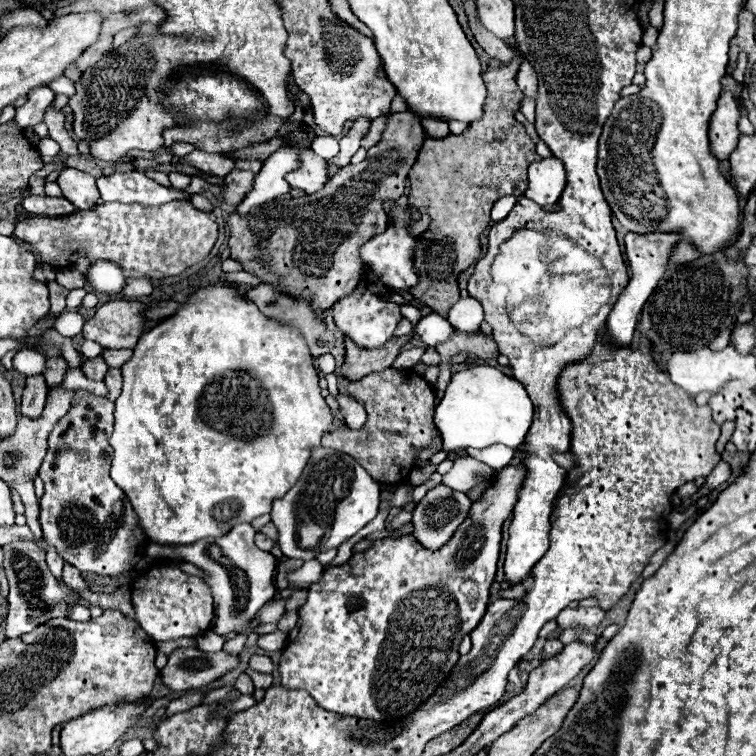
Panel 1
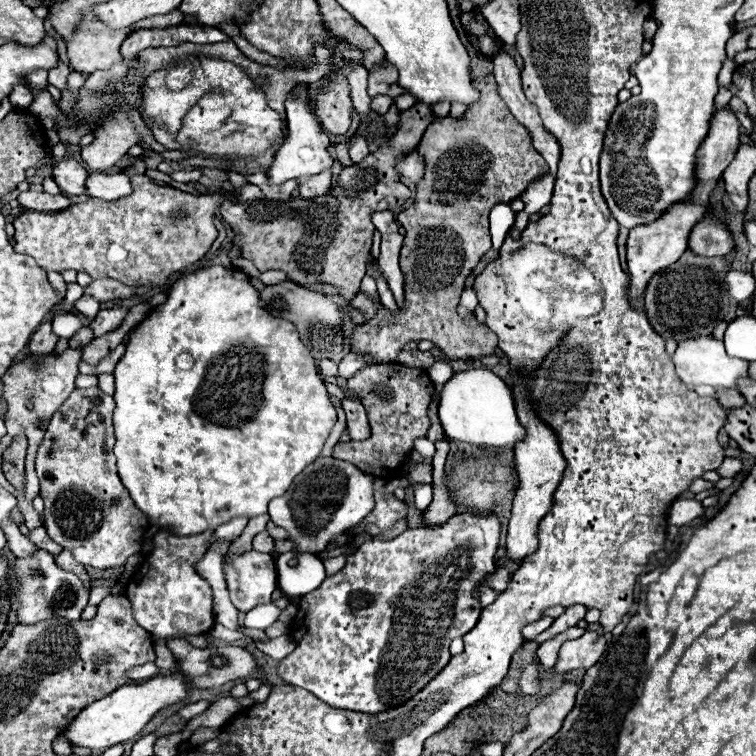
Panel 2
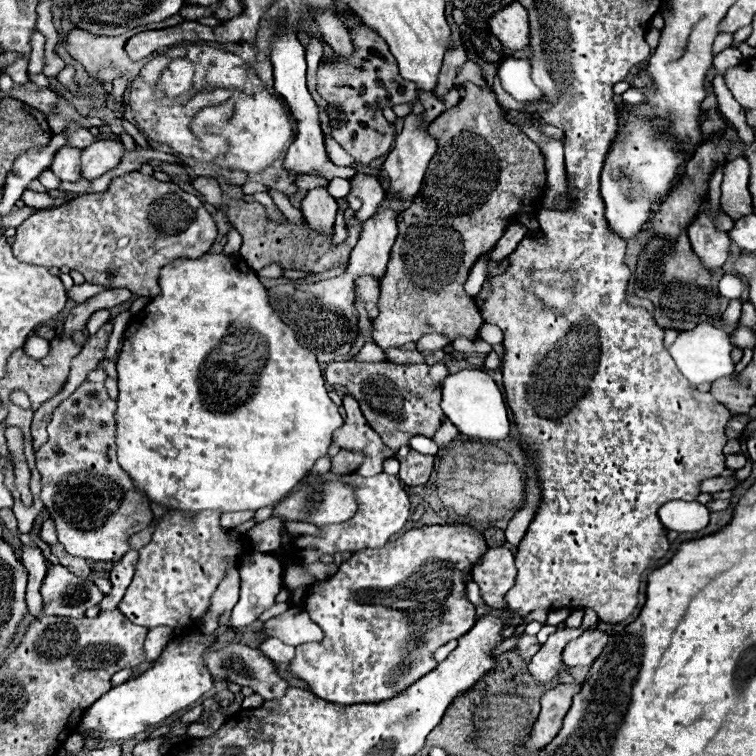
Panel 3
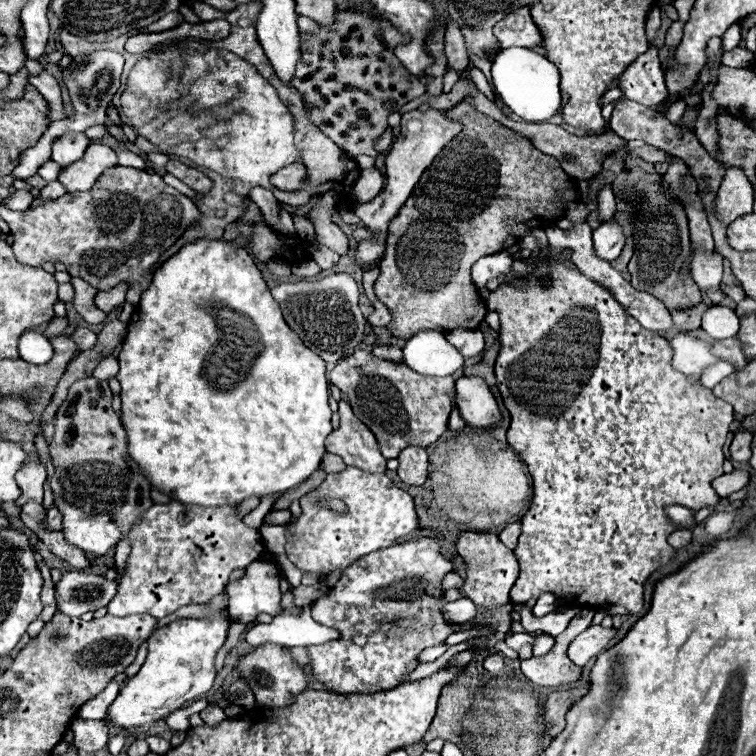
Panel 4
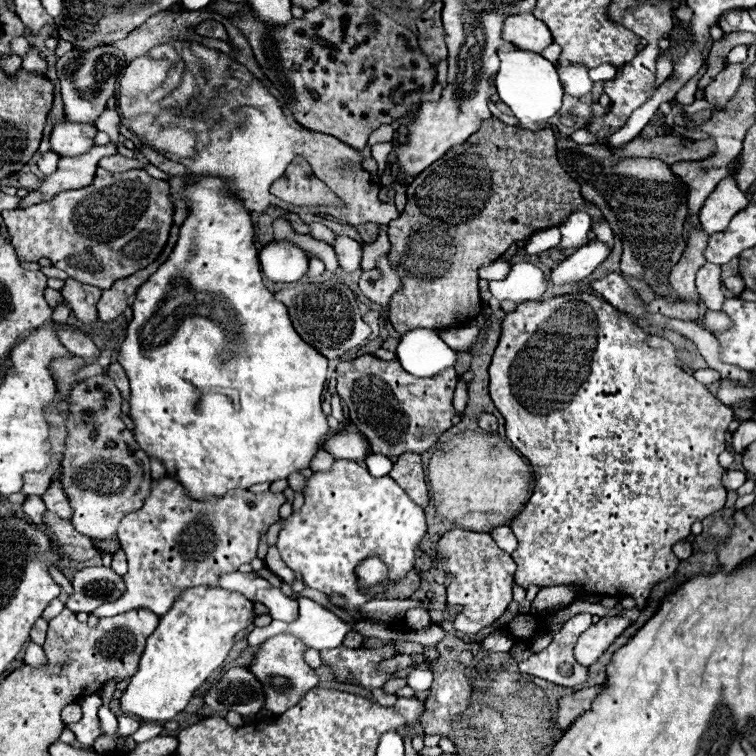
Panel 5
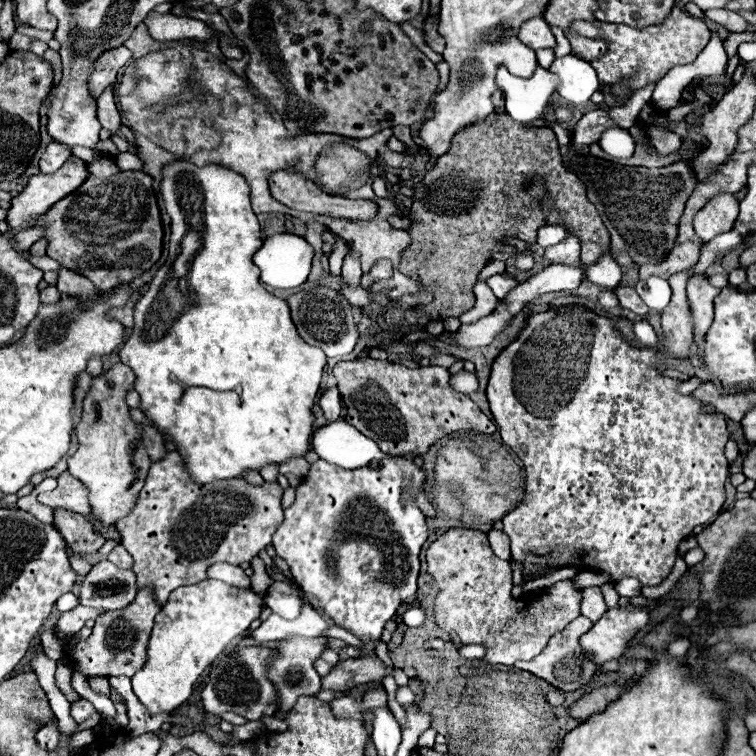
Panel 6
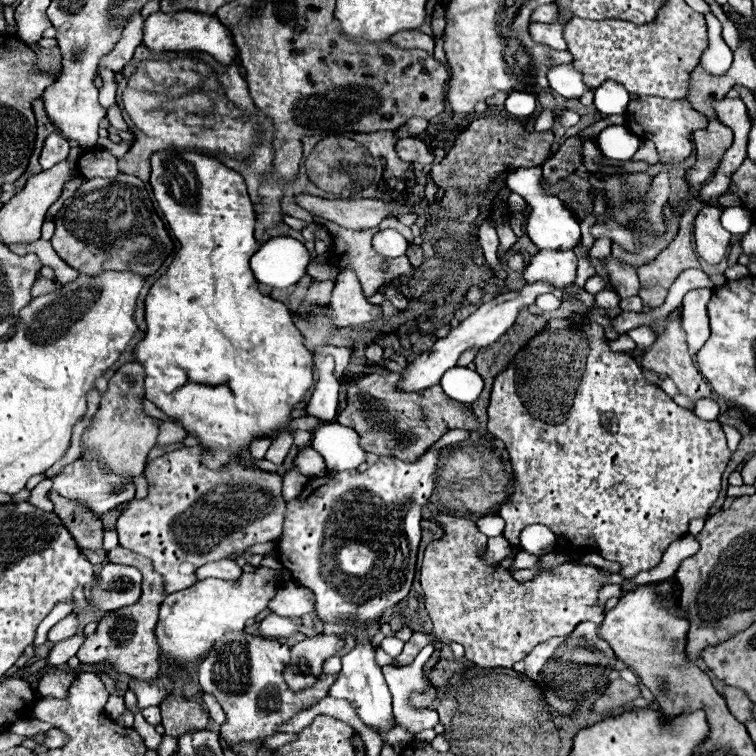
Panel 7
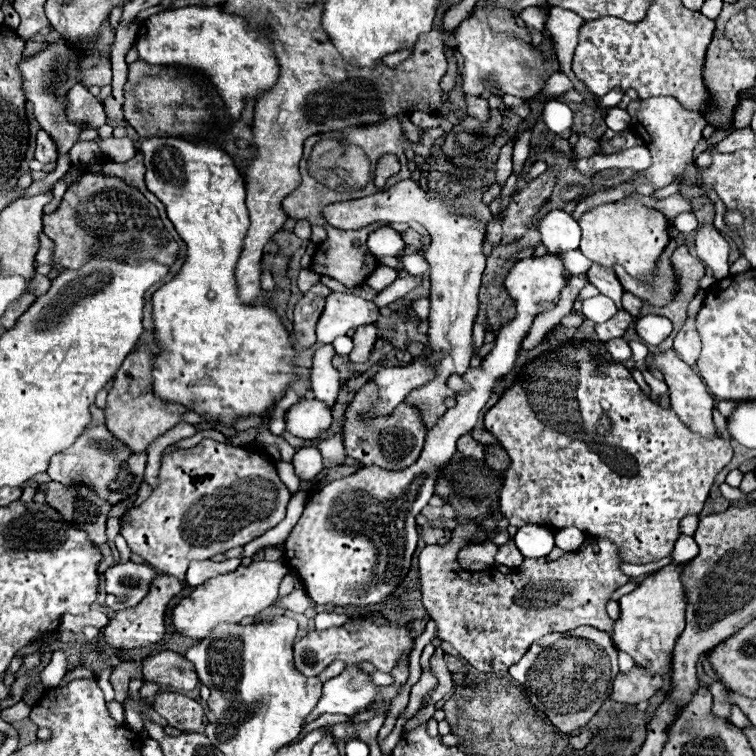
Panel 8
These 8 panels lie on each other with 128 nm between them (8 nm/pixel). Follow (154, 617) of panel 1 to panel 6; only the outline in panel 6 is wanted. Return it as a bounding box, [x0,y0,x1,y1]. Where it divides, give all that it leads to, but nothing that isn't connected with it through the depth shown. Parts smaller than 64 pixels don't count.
[54,452,284,638]

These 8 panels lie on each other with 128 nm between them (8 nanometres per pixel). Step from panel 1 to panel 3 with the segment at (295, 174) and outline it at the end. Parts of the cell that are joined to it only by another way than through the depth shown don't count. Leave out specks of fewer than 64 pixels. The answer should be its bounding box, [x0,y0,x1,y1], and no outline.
[302,186,336,234]

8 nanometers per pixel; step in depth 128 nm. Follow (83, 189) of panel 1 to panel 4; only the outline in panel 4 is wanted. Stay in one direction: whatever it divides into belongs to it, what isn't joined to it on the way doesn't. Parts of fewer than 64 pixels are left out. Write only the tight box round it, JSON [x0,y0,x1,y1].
[52,134,88,168]

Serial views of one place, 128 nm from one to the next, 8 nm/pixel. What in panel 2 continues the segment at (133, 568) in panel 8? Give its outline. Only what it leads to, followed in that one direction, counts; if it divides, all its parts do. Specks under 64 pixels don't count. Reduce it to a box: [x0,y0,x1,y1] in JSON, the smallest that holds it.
[12,550,88,626]

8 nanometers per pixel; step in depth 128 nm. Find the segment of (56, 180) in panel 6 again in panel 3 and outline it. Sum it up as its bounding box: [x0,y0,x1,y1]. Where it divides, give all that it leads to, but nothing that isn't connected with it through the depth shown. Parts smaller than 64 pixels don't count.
[82,138,124,180]

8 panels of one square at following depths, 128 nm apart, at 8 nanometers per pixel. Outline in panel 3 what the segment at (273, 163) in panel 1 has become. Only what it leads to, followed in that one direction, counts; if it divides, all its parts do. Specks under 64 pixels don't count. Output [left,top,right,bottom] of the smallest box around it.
[270,30,356,180]

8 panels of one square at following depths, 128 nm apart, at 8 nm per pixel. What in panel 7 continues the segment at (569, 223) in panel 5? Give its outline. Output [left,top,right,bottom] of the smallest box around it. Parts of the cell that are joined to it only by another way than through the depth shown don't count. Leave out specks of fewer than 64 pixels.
[524,250,578,288]

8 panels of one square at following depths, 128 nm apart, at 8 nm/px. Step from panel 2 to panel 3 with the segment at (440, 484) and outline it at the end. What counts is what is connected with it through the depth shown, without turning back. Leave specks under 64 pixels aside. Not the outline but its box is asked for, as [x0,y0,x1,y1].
[432,420,458,448]

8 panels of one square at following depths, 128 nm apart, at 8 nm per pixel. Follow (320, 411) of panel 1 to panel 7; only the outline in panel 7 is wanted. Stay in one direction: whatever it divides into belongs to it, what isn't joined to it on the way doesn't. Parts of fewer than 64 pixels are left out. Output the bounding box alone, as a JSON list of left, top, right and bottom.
[134,150,314,470]

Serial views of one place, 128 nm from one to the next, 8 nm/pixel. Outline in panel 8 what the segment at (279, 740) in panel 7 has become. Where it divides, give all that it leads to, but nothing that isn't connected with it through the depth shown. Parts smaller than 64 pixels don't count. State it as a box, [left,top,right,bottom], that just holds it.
[302,714,348,736]

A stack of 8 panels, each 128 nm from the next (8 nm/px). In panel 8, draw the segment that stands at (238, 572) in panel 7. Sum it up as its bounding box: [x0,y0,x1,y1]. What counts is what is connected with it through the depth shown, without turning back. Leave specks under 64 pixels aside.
[186,558,240,586]

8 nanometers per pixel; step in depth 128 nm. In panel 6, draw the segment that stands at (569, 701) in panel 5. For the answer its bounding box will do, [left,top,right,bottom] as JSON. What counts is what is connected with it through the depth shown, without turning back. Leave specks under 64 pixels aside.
[568,684,626,720]

